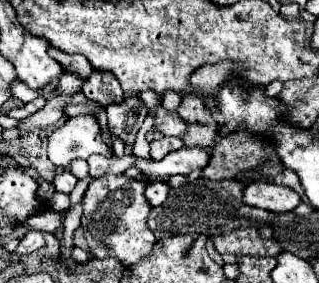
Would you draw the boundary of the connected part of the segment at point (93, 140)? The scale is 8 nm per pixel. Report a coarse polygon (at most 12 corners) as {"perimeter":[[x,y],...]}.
{"perimeter":[[92,115],[70,117],[48,137],[48,159],[66,167],[108,147]]}

